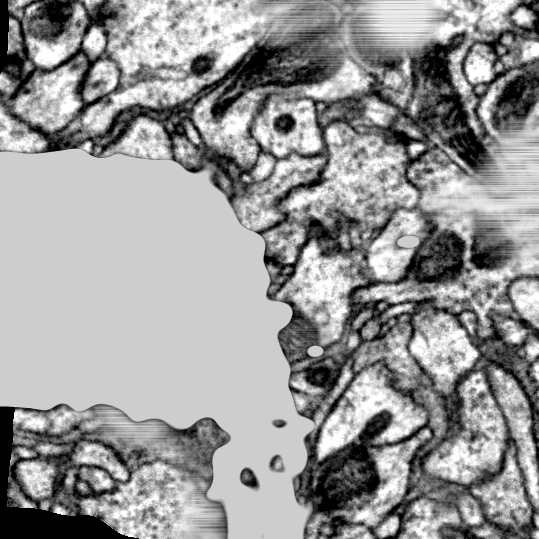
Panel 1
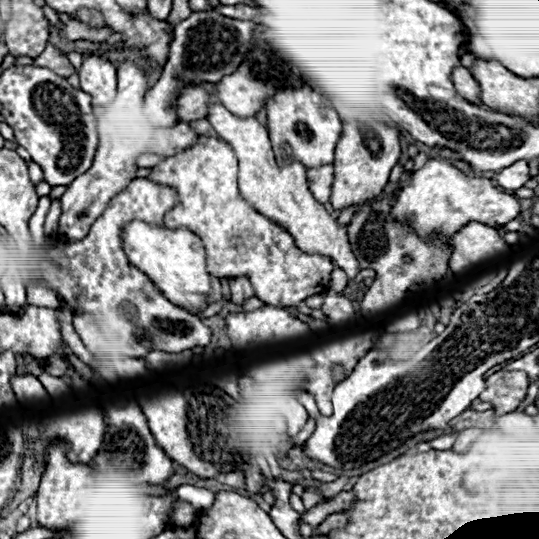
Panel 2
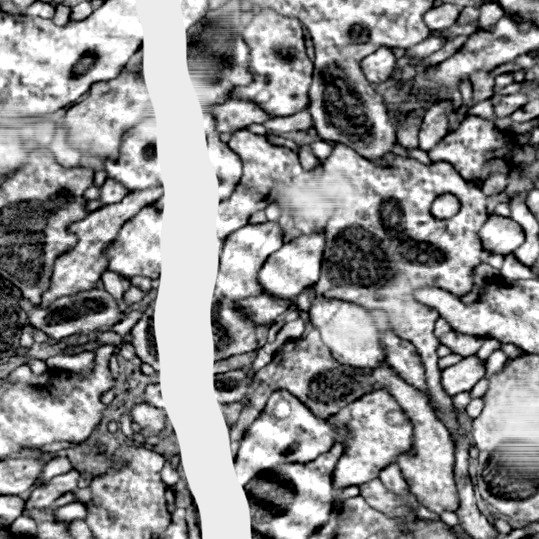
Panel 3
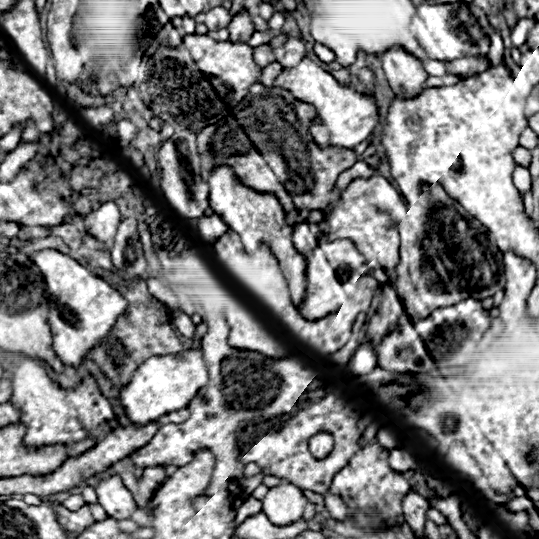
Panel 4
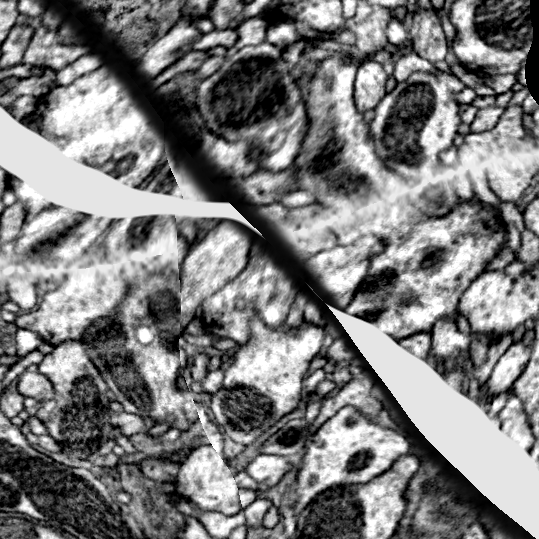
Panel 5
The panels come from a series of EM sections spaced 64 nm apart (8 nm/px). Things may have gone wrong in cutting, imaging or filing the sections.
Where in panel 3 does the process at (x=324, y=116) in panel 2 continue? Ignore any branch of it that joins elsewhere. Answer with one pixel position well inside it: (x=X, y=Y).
(x=148, y=159)

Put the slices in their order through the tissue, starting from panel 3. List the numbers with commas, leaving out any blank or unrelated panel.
3, 4, 1, 5, 2

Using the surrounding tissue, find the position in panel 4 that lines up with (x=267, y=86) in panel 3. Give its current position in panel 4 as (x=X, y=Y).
(x=413, y=322)

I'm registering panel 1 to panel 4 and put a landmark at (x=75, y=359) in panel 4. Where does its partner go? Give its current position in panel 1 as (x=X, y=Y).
(x=413, y=421)

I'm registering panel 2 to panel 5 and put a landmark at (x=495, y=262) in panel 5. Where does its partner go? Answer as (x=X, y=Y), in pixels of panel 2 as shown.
(x=45, y=297)

